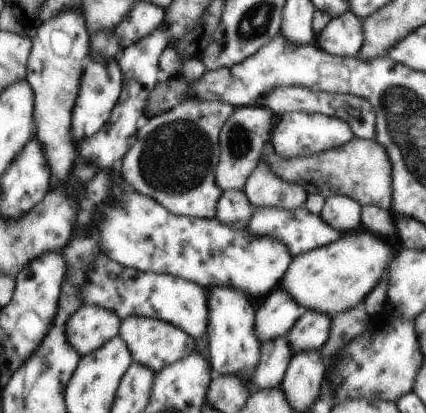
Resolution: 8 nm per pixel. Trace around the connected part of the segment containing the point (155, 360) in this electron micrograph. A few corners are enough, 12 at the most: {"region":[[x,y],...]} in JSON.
{"region":[[149,317],[122,320],[132,360],[155,373],[190,355],[195,339]]}

